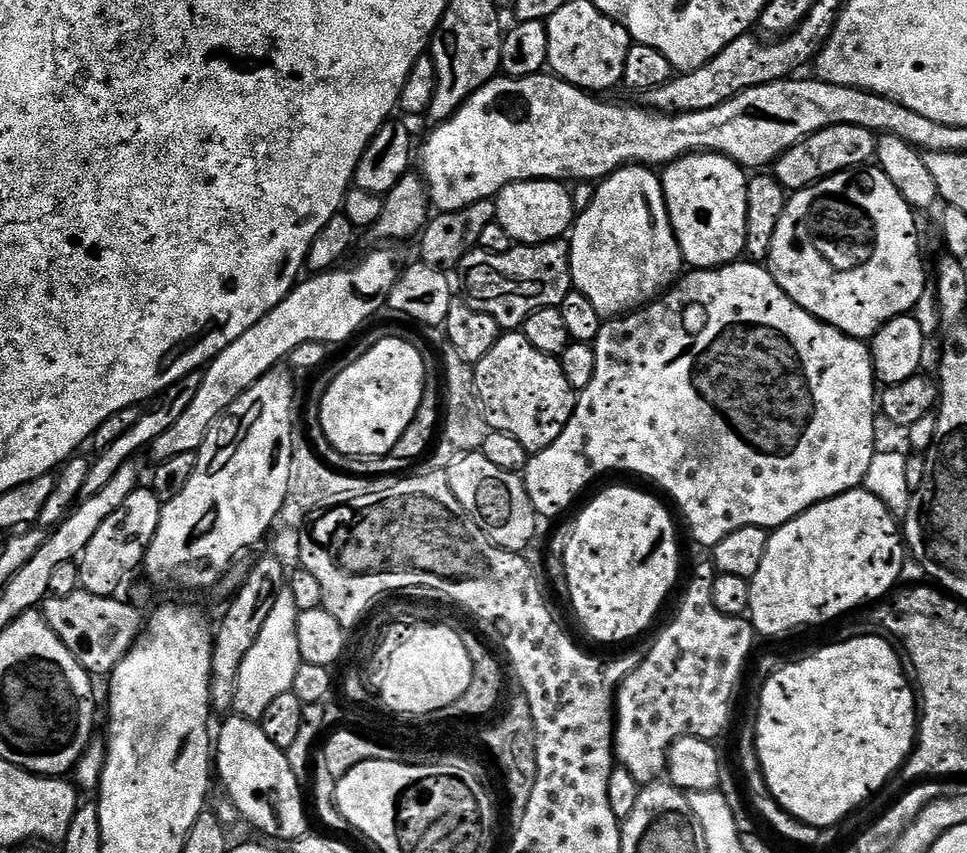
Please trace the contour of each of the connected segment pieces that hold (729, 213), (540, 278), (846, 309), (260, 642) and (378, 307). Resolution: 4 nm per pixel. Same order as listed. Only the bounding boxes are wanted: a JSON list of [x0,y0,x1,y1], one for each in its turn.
[[663,152,749,270],[459,239,573,330],[766,166,926,341],[232,587,301,722],[150,246,414,461]]

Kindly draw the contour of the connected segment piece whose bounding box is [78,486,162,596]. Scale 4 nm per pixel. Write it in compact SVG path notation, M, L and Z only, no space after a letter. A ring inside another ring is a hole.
M141 486L133 490L130 498L126 498L126 502L122 502L122 506L118 506L118 510L114 510L114 514L106 518L106 522L102 522L102 527L94 533L94 538L90 538L90 546L86 546L86 550L78 557L80 588L83 591L99 596L116 596L119 593L120 584L126 583L128 575L143 565L144 555L160 525L161 507L160 499L153 494L151 487Z

